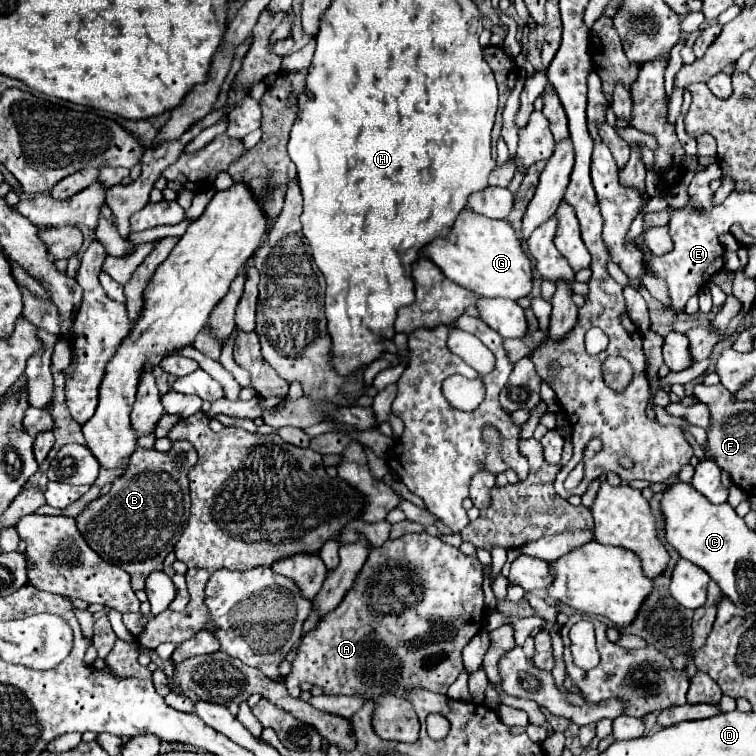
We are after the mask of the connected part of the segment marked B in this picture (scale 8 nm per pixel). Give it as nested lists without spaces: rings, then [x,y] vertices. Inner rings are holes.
[[[138,448],[128,464],[128,470],[112,482],[112,488],[106,496],[96,498],[90,502],[78,516],[78,530],[86,538],[88,546],[92,546],[94,552],[100,554],[106,562],[122,568],[124,572],[130,574],[132,578],[132,588],[134,590],[144,590],[144,580],[150,572],[162,570],[164,558],[174,550],[176,542],[180,540],[188,516],[190,516],[190,488],[188,488],[188,472],[190,472],[190,462],[186,466],[178,468],[174,466],[174,454],[170,452],[158,452],[154,448]]]

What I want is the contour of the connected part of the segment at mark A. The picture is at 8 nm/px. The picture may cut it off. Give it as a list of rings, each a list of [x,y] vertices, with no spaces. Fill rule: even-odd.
[[[406,534],[398,540],[386,540],[380,548],[372,548],[368,560],[358,574],[354,586],[344,600],[328,614],[324,614],[314,630],[302,636],[292,670],[285,677],[285,686],[292,697],[301,694],[302,682],[320,686],[324,694],[364,694],[366,700],[378,700],[374,712],[374,730],[386,740],[416,742],[418,718],[410,702],[402,698],[406,686],[418,686],[432,692],[442,692],[462,672],[462,648],[474,634],[480,632],[486,614],[482,596],[482,564],[476,556],[466,556],[458,548],[444,544],[430,534]],[[402,600],[402,612],[380,612],[380,606]]]

